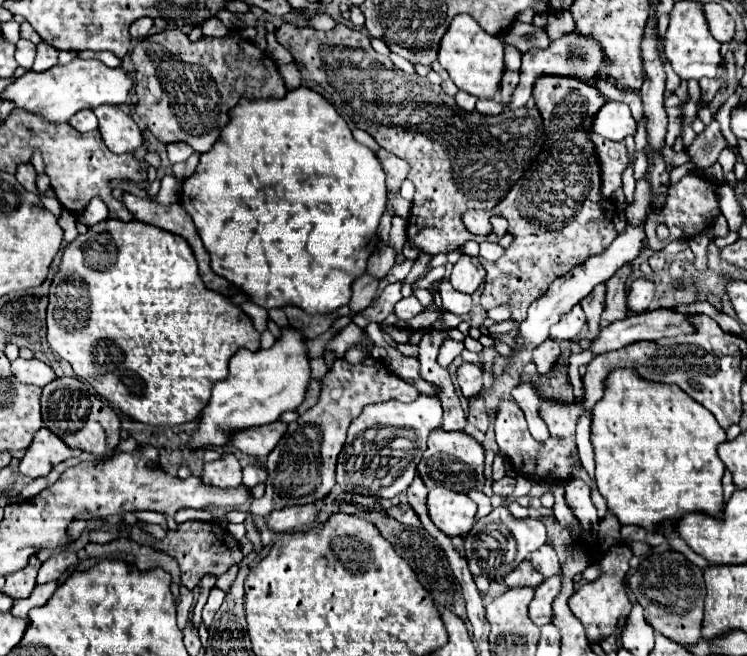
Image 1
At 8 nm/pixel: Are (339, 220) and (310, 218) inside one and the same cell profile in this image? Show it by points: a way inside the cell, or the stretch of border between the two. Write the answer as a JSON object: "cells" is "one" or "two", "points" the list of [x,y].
{"cells":"one","points":[[325,220]]}

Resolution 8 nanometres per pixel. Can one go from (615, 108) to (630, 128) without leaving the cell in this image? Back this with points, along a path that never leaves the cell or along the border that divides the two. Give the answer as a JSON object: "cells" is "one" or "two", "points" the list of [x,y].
{"cells":"one","points":[[617,121]]}

